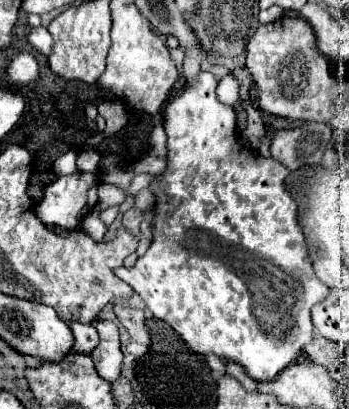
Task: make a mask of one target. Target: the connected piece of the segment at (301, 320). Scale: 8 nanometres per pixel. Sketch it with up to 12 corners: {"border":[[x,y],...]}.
{"border":[[199,72],[159,114],[153,242],[117,276],[273,380],[313,340],[289,174]]}

